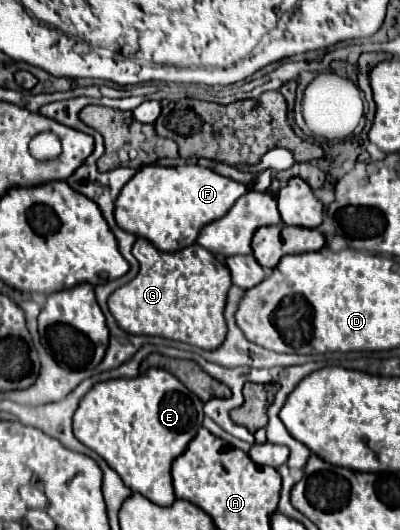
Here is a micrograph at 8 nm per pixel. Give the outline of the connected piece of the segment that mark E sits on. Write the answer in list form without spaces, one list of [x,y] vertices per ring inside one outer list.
[[[148,368],[144,374],[136,378],[118,378],[118,380],[106,380],[94,384],[80,400],[76,412],[74,412],[74,436],[94,450],[98,456],[102,456],[112,470],[116,470],[122,478],[122,482],[138,494],[144,494],[148,500],[156,504],[172,504],[176,500],[172,490],[172,478],[170,478],[170,466],[174,458],[178,458],[188,442],[196,436],[196,432],[202,428],[202,400],[190,392],[176,376],[162,368]]]

